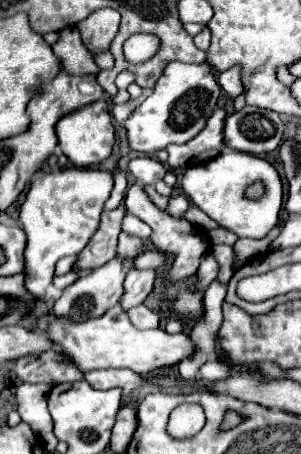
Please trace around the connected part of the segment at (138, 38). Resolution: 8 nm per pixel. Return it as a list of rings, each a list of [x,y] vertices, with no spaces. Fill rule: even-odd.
[[[132,34],[124,42],[124,56],[132,64],[142,64],[156,56],[160,50],[160,38],[156,34]]]

